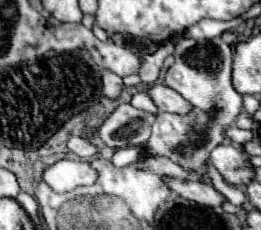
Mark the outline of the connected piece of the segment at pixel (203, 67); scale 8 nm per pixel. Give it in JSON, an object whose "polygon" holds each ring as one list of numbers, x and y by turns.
{"polygon":[[219,37,215,39,177,39,175,41,175,63,167,69,165,85,177,91,185,101,191,103,191,111,185,115,159,113,153,123,153,133,143,145,145,155,167,157,173,163,189,171,193,181,211,185,207,171,211,151,225,139,227,127,231,127,243,109,243,97,231,83,231,47]]}

